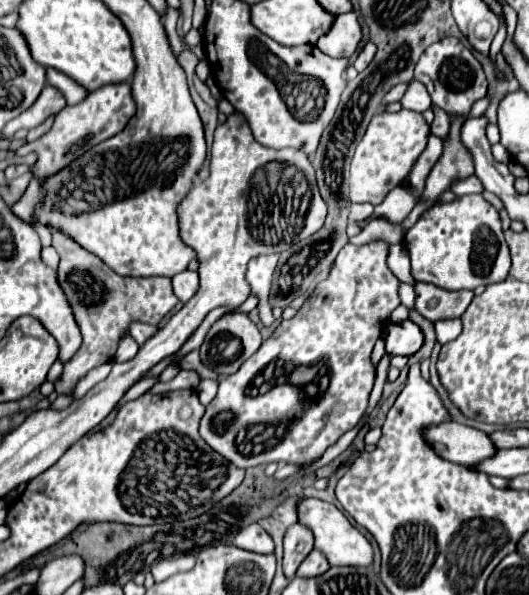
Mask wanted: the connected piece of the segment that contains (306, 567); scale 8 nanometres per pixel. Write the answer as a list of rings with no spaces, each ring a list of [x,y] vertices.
[[[311,550],[309,556],[301,562],[297,576],[313,578],[313,576],[321,576],[325,570],[329,570],[329,562],[325,560],[325,556],[319,550]]]

